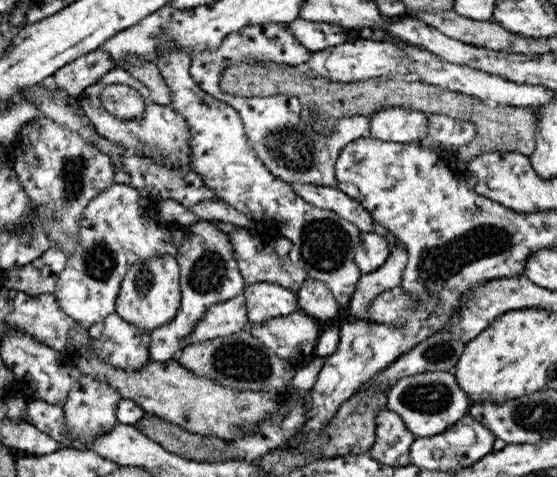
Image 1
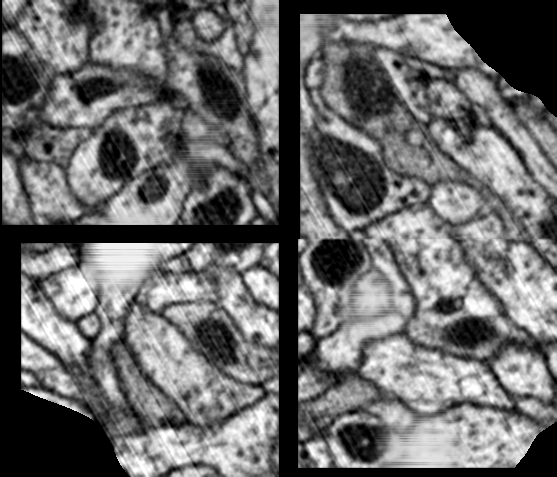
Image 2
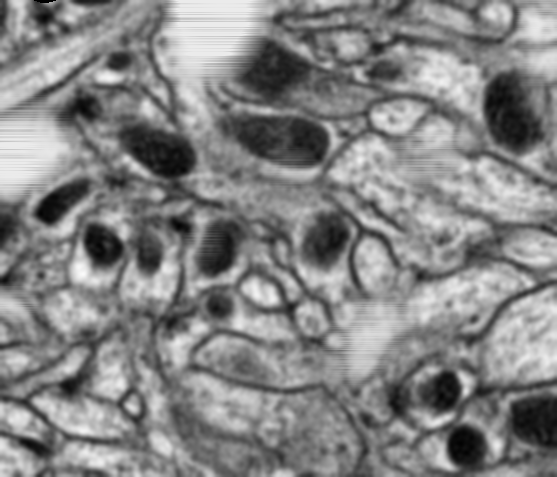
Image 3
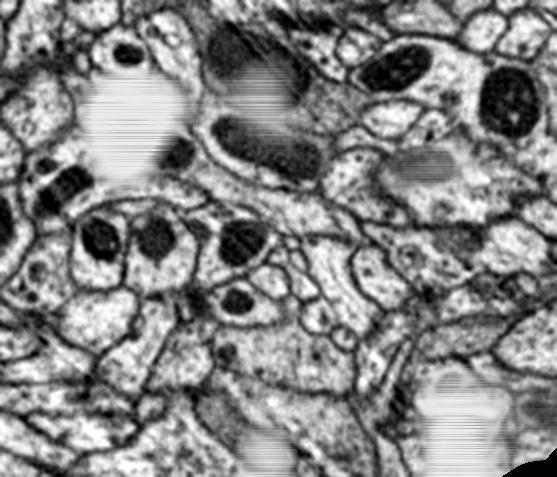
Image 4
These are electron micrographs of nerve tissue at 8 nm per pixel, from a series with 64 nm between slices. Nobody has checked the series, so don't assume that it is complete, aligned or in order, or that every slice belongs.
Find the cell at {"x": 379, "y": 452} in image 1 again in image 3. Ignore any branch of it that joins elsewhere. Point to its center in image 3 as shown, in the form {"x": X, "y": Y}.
{"x": 403, "y": 429}

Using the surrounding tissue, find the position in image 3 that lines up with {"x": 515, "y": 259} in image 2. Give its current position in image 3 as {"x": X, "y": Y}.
{"x": 485, "y": 175}

